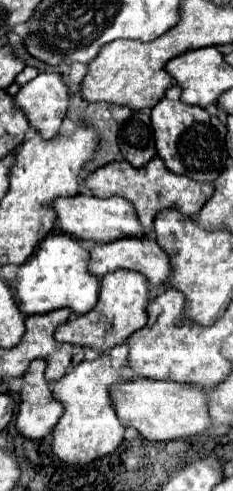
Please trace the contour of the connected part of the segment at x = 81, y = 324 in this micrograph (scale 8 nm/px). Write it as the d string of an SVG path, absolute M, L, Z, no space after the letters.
M116 269L116 271L106 273L102 277L96 307L90 313L70 317L62 327L56 329L54 335L56 335L58 341L84 345L84 347L94 347L94 349L100 349L104 353L104 351L112 349L114 345L124 343L134 331L142 329L146 325L148 303L150 303L148 279L140 273L136 273L136 271Z

